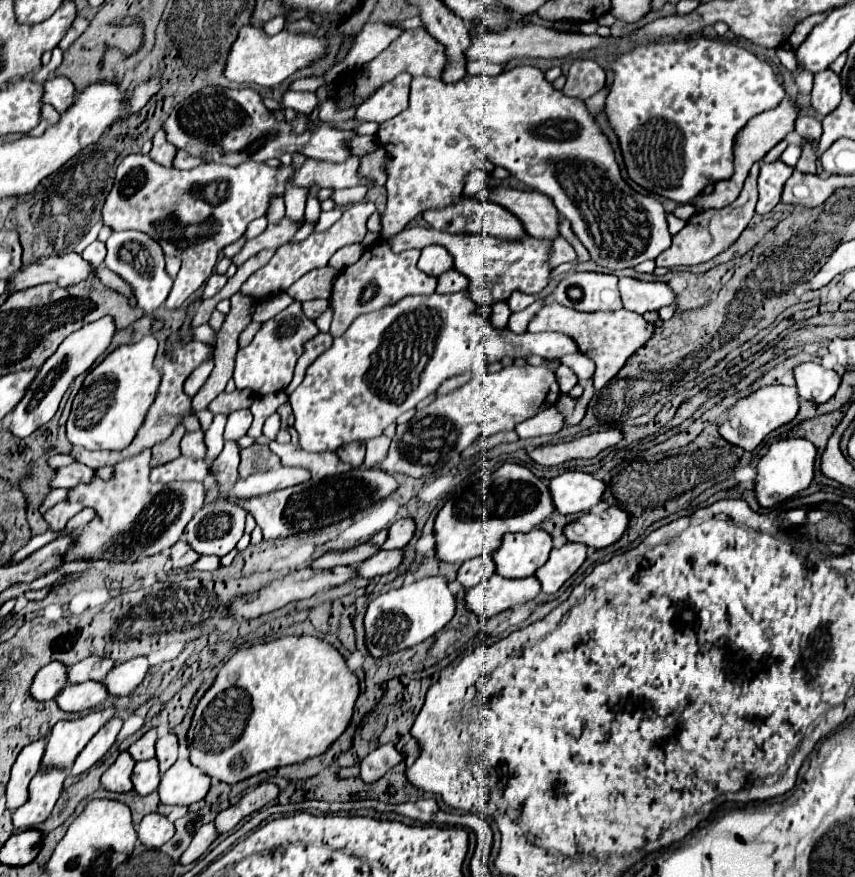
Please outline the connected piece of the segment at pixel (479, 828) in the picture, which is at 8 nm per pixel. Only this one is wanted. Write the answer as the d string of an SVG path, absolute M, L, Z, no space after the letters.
M471 815L471 821L473 821L471 829L477 833L477 839L479 839L477 855L489 855L489 851L493 847L493 831L491 831L491 827L483 819L479 819L475 815Z

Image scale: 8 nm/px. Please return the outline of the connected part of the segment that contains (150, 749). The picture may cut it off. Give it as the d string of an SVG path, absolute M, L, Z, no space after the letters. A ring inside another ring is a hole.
M149 729L139 741L135 741L129 747L129 753L135 761L143 759L153 759L155 757L155 741L157 741L157 729Z

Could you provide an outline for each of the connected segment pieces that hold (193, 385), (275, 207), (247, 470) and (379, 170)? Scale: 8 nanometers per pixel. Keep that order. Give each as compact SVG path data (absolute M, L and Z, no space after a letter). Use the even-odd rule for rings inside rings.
M205 361L203 365L199 365L199 367L189 375L189 379L185 381L185 393L193 397L195 391L197 391L197 389L205 383L205 379L209 377L211 369L213 369L213 361Z
M282 197L272 198L270 206L266 213L269 223L278 223L285 216L285 203Z
M255 443L255 445L247 447L247 449L241 449L239 475L245 479L245 477L249 477L253 473L271 469L275 463L279 463L279 457L267 445Z
M375 149L373 153L365 155L361 161L361 173L365 173L367 177L373 177L373 186L384 186L387 181L387 171L385 171L385 149Z

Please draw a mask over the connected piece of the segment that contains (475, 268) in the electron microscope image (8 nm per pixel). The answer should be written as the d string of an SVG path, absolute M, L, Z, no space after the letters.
M409 227L397 233L395 237L379 237L377 241L383 241L391 245L395 251L405 249L423 249L427 245L437 243L442 245L453 255L455 269L463 275L467 275L471 297L477 305L491 307L499 299L507 299L513 291L525 291L525 293L539 293L547 281L551 267L547 265L547 253L551 243L549 241L537 241L531 237L525 237L521 241L501 241L493 237L481 237L473 234L450 234L444 231L425 227Z

